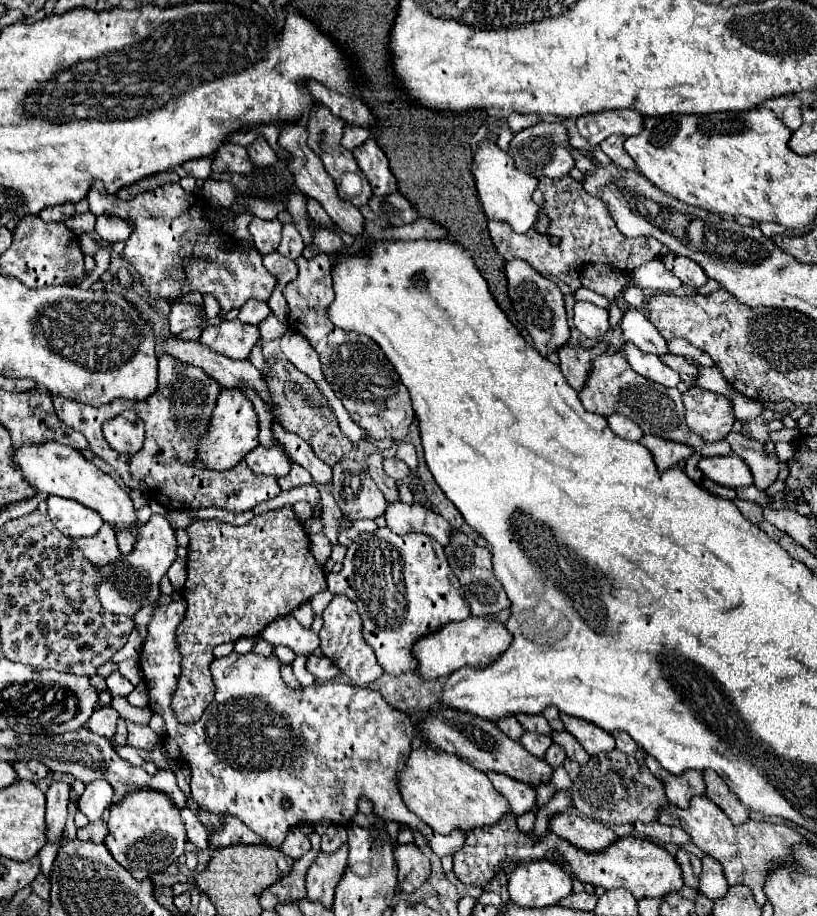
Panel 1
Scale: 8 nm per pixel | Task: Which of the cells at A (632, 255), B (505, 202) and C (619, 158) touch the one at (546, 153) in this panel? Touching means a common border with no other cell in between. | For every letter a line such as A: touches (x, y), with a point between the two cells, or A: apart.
A: touches (553, 178)
B: touches (519, 168)
C: apart

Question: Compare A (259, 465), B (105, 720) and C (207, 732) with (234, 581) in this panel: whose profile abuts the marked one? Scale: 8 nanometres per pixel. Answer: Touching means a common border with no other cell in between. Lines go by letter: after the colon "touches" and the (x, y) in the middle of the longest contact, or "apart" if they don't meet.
A: apart
B: apart
C: touches (181, 670)

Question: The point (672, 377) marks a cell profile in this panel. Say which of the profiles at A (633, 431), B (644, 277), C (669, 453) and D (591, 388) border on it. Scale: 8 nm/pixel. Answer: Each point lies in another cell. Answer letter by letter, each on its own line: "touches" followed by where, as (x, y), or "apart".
A: apart
B: apart
C: apart
D: touches (641, 375)

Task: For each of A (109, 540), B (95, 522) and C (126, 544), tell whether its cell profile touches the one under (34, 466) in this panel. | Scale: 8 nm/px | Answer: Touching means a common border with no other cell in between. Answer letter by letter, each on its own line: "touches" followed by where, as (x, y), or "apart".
A: touches (110, 525)
B: touches (81, 504)
C: touches (124, 529)

